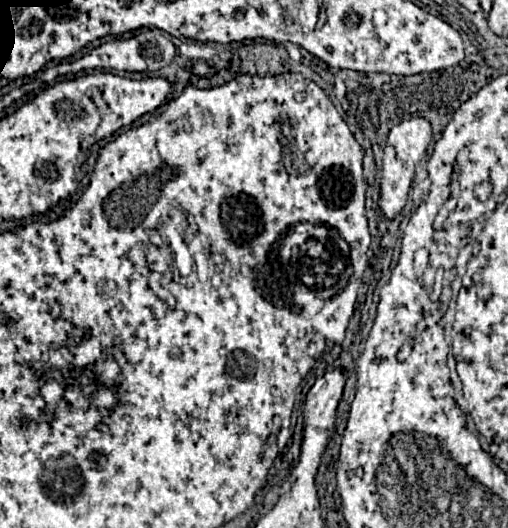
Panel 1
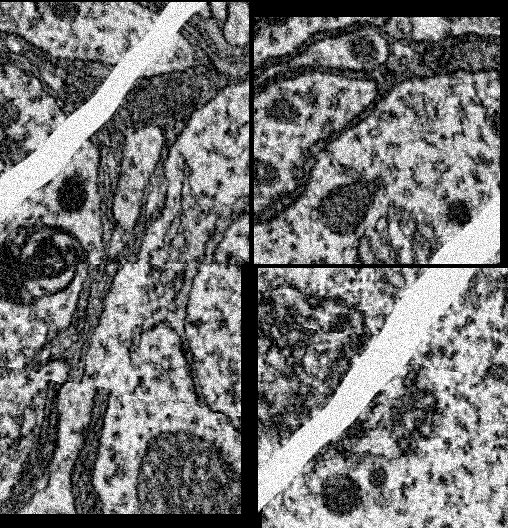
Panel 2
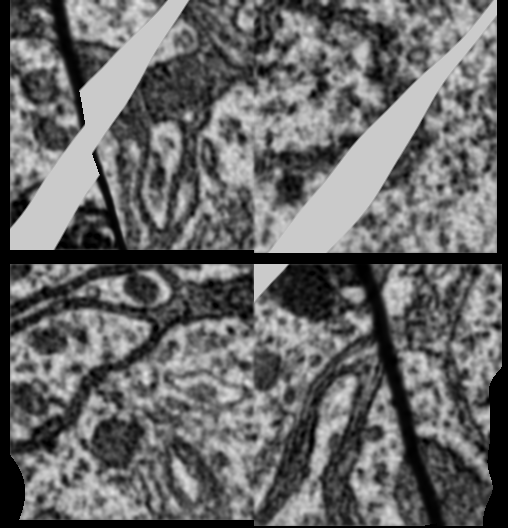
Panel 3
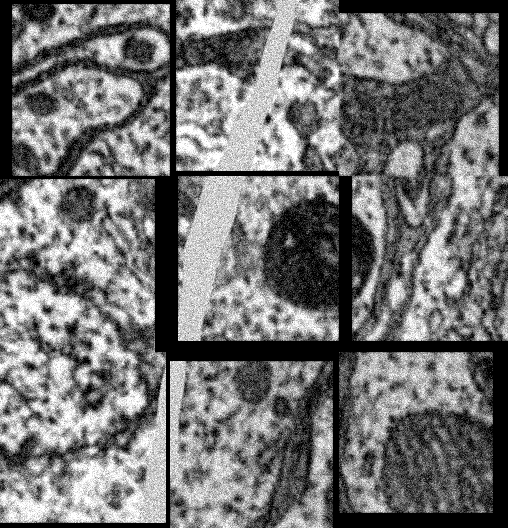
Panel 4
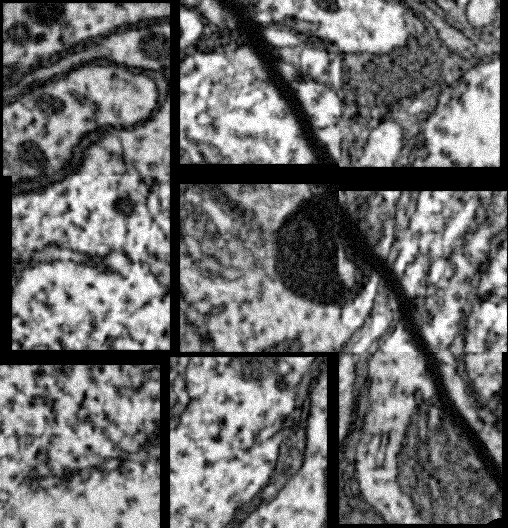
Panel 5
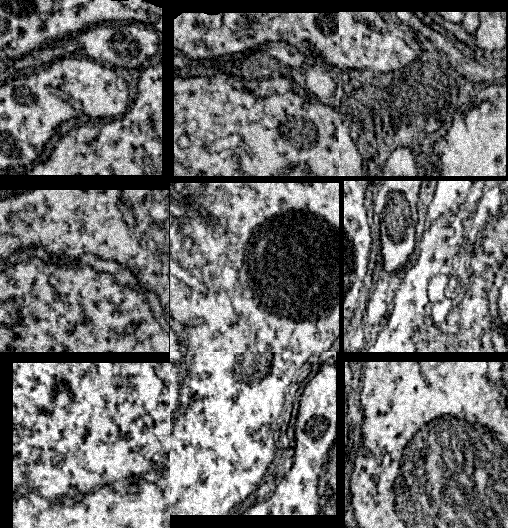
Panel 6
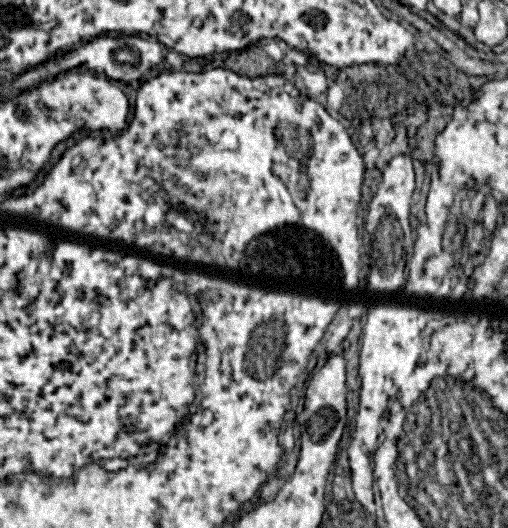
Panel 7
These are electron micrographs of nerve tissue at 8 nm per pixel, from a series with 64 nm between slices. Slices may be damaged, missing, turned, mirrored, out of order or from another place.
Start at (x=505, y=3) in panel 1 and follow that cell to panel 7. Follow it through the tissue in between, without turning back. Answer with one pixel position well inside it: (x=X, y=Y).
(x=492, y=29)

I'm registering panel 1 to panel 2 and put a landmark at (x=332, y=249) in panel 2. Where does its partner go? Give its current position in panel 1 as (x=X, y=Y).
(x=111, y=245)

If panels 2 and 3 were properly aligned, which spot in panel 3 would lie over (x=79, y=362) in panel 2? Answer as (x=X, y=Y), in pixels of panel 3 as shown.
(x=376, y=372)

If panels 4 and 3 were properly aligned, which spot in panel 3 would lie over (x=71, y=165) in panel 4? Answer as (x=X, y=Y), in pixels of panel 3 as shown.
(x=73, y=403)

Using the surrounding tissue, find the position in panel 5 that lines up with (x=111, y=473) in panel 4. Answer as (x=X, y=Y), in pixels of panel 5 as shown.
(x=128, y=480)

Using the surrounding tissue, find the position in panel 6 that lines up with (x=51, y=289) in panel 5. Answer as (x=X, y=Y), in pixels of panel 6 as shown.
(x=35, y=300)

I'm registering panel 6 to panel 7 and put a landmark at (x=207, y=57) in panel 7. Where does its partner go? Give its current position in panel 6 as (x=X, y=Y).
(x=213, y=60)

